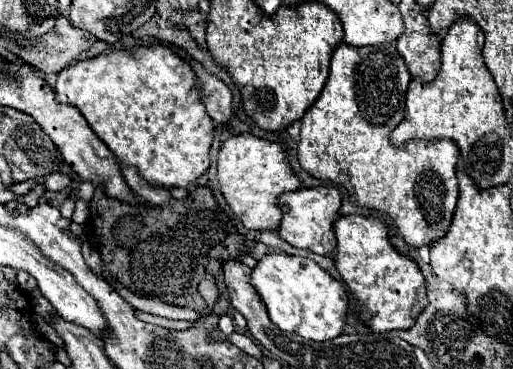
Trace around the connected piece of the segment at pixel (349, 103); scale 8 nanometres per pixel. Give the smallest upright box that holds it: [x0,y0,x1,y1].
[298,44,460,248]

